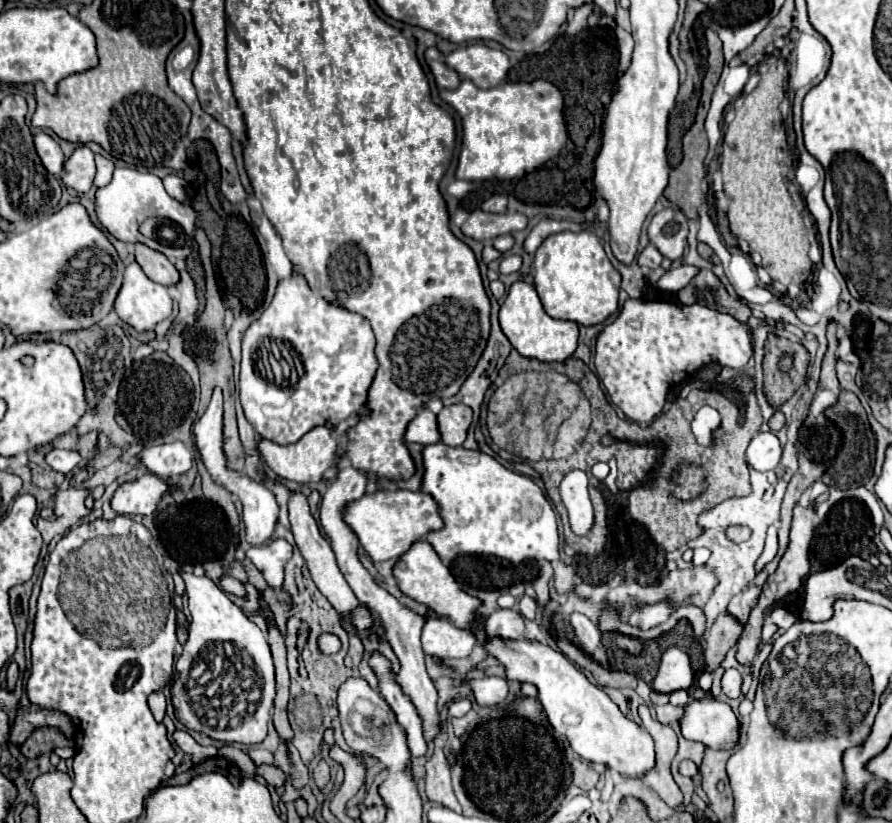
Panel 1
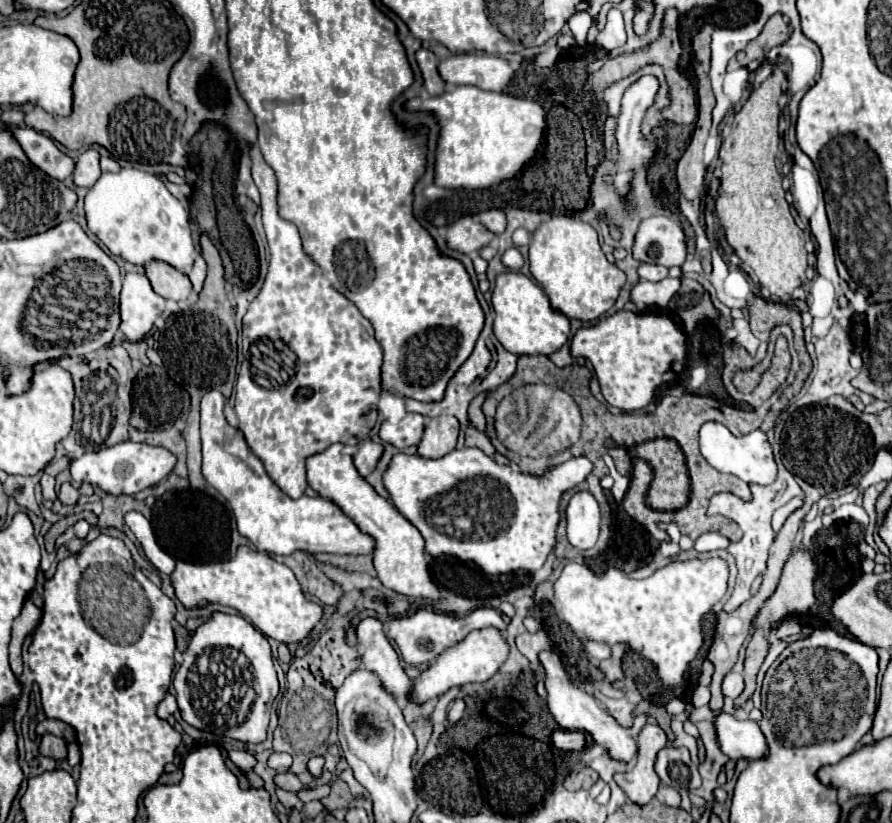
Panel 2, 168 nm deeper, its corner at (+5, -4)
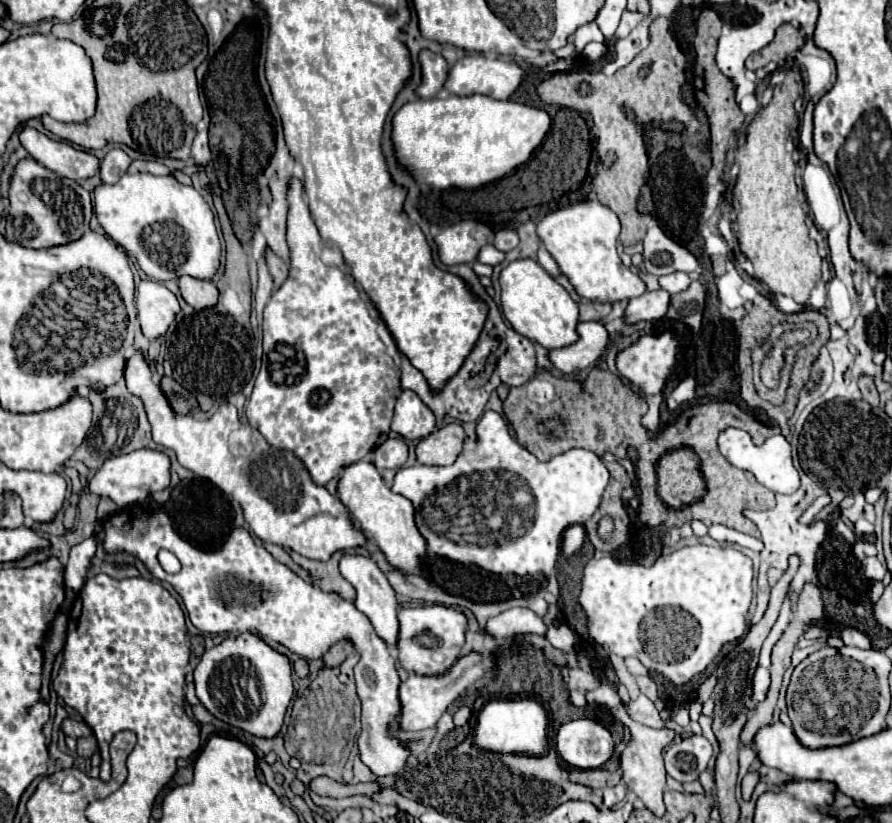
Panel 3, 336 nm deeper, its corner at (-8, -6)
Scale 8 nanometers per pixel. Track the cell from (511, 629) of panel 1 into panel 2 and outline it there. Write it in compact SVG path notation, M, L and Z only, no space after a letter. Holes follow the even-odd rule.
M496 628L474 630L464 640L460 640L456 646L450 646L448 650L444 650L444 654L440 654L432 666L428 666L426 670L422 670L416 676L416 680L410 688L410 702L422 706L428 700L442 696L450 688L464 686L470 682L474 682L474 684L488 682L498 672L498 668L504 664L506 656L508 656L508 646L506 646L506 640L500 630L496 630Z

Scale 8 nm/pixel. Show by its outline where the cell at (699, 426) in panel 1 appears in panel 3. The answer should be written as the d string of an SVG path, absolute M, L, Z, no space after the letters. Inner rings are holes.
M727 428L719 434L719 452L725 456L725 460L729 464L751 472L759 484L763 484L765 488L769 488L773 492L789 494L799 488L799 474L791 462L791 446L783 436L771 436L761 446L755 446L745 430Z

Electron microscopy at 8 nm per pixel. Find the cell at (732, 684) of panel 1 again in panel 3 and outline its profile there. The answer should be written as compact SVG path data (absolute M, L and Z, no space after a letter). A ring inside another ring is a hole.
M757 666L755 674L753 674L753 692L751 692L751 700L753 702L761 702L767 694L769 688L769 666Z

